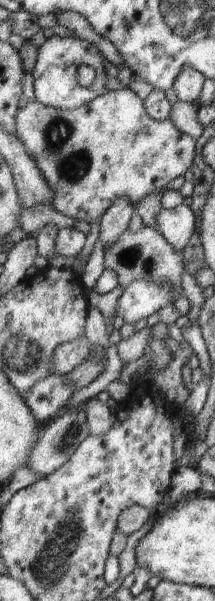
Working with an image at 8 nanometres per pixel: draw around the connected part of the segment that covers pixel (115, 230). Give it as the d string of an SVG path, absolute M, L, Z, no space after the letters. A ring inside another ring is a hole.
M120 197L101 216L99 236L104 242L104 248L113 243L128 228L132 212L134 212L134 206L131 202Z

